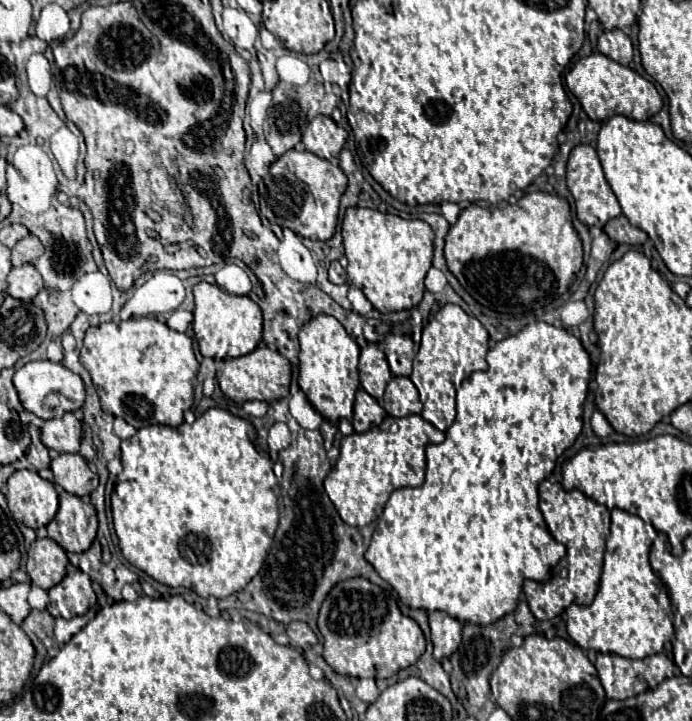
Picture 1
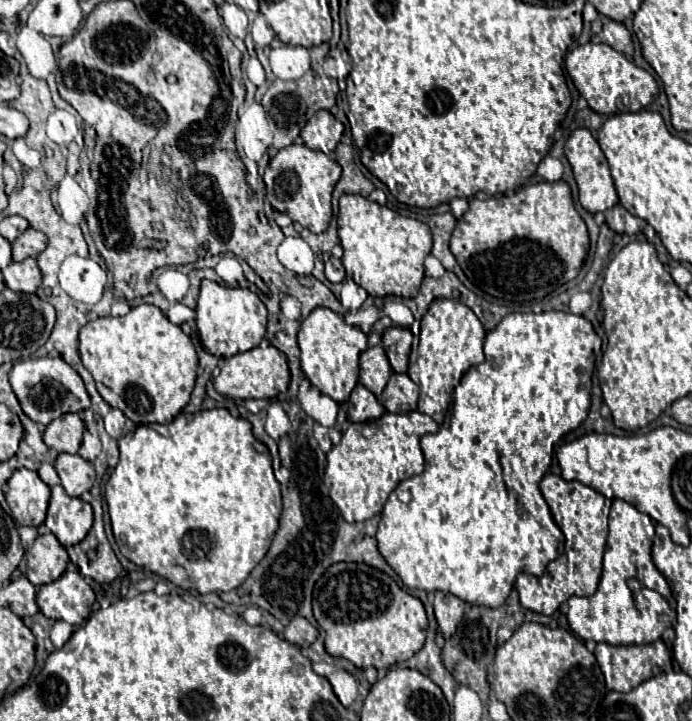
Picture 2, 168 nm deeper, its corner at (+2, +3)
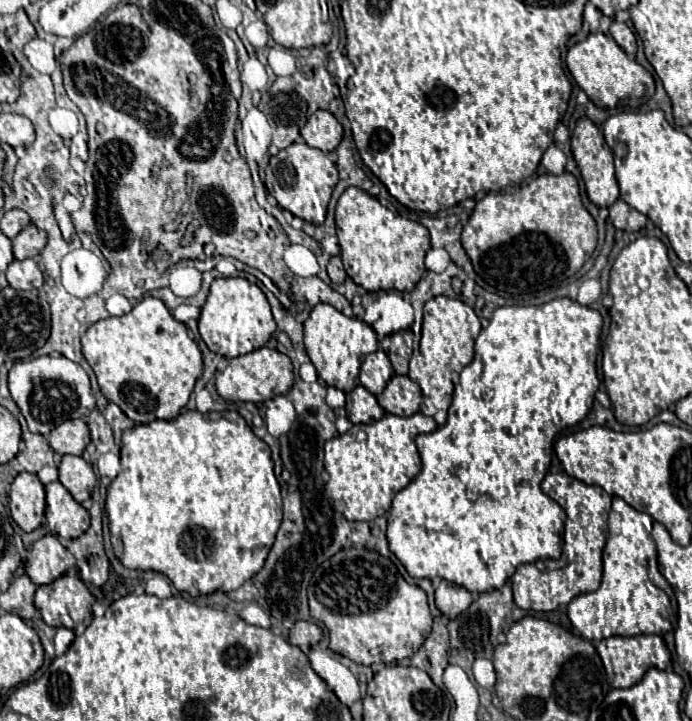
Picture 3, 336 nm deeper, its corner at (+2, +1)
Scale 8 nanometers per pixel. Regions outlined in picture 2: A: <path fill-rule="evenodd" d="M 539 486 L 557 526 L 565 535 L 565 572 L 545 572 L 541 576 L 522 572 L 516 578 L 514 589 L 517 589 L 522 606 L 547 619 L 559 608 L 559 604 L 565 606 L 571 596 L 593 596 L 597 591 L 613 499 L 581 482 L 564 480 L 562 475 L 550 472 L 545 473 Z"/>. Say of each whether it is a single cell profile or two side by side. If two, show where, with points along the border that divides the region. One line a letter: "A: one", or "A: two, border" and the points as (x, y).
A: one

